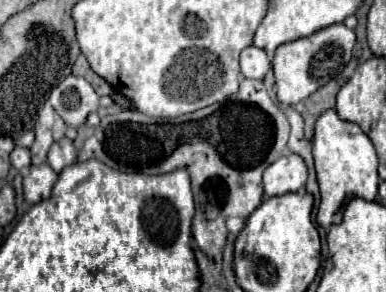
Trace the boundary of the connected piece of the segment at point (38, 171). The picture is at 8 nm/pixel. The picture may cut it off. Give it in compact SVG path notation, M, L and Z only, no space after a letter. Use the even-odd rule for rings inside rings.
M31 166L29 174L23 178L23 196L29 204L37 204L39 200L45 200L51 194L51 188L57 180L57 174L47 166Z

